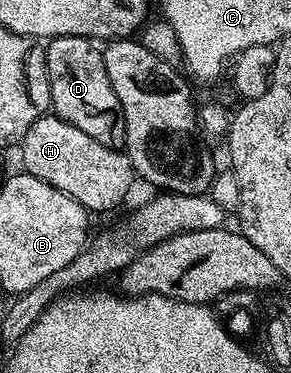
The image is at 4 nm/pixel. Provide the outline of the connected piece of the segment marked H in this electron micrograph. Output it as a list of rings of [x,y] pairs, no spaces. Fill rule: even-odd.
[[[54,114],[39,115],[33,126],[29,126],[17,151],[23,155],[22,171],[28,172],[33,178],[41,178],[41,182],[49,182],[49,186],[61,190],[61,194],[69,194],[69,198],[73,198],[91,214],[107,212],[110,208],[117,207],[130,194],[131,183],[136,183],[137,180],[135,167],[132,166],[126,151],[101,146],[97,138],[89,138],[85,130],[77,130],[77,126],[65,122]]]

